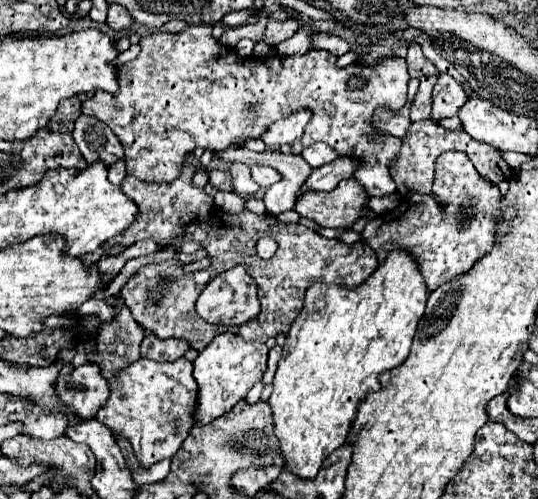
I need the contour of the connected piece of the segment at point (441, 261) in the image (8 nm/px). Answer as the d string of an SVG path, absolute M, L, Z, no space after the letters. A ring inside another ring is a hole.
M449 151L435 161L433 193L425 195L421 203L399 203L395 209L377 215L367 223L361 237L375 249L379 263L389 249L409 249L421 265L429 291L435 291L449 279L469 271L475 261L493 249L499 223L513 219L517 213L513 207L501 211L501 199L497 185L477 173L467 153Z

